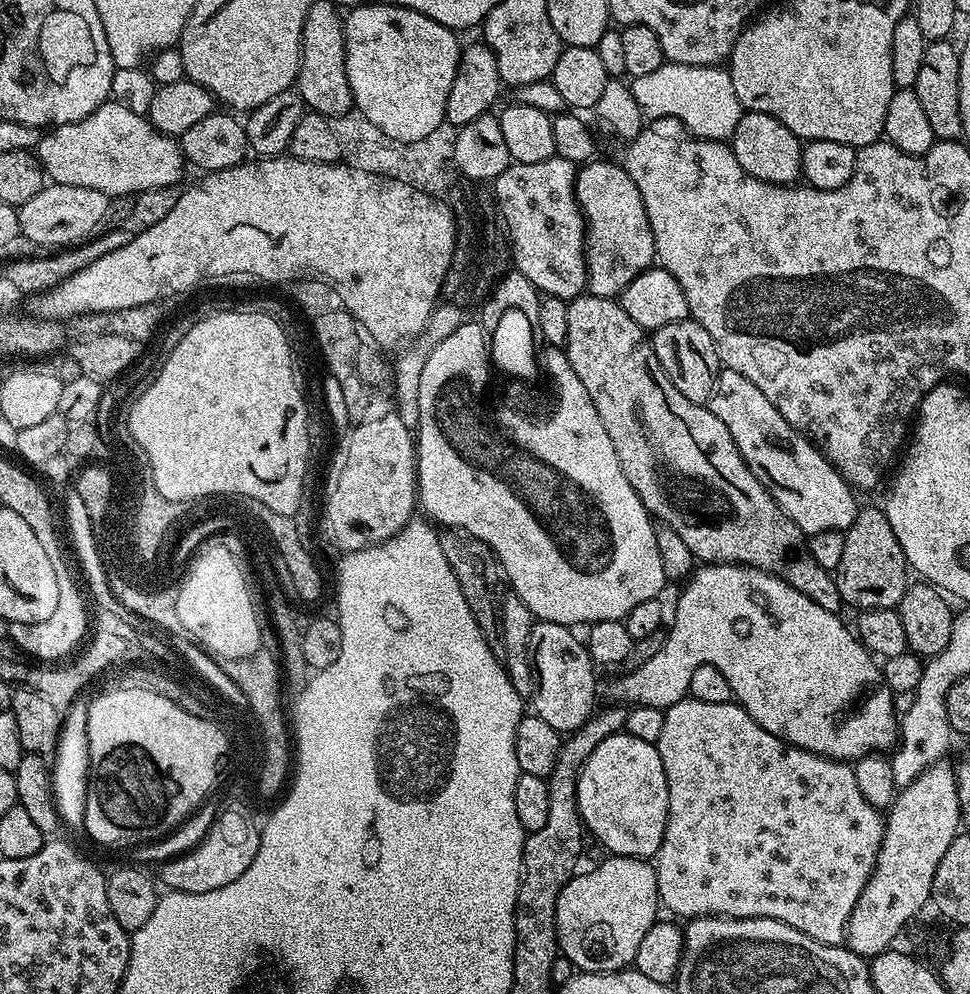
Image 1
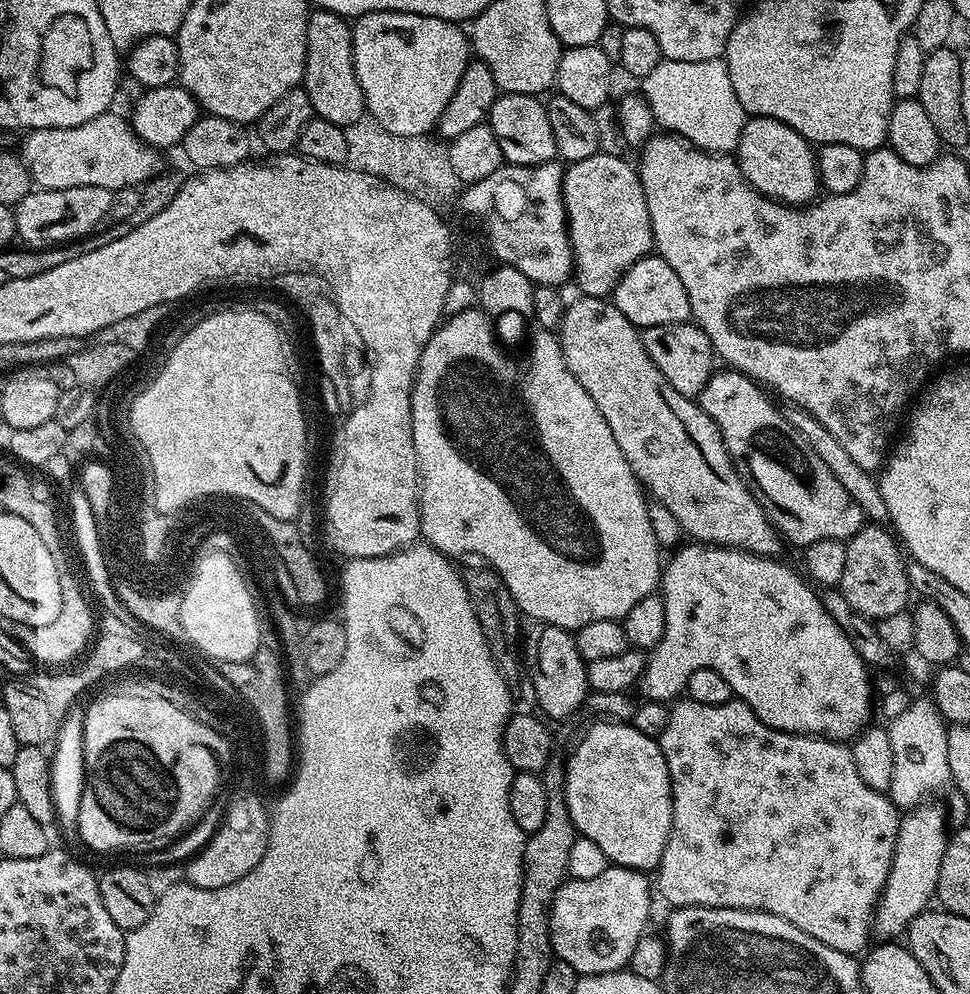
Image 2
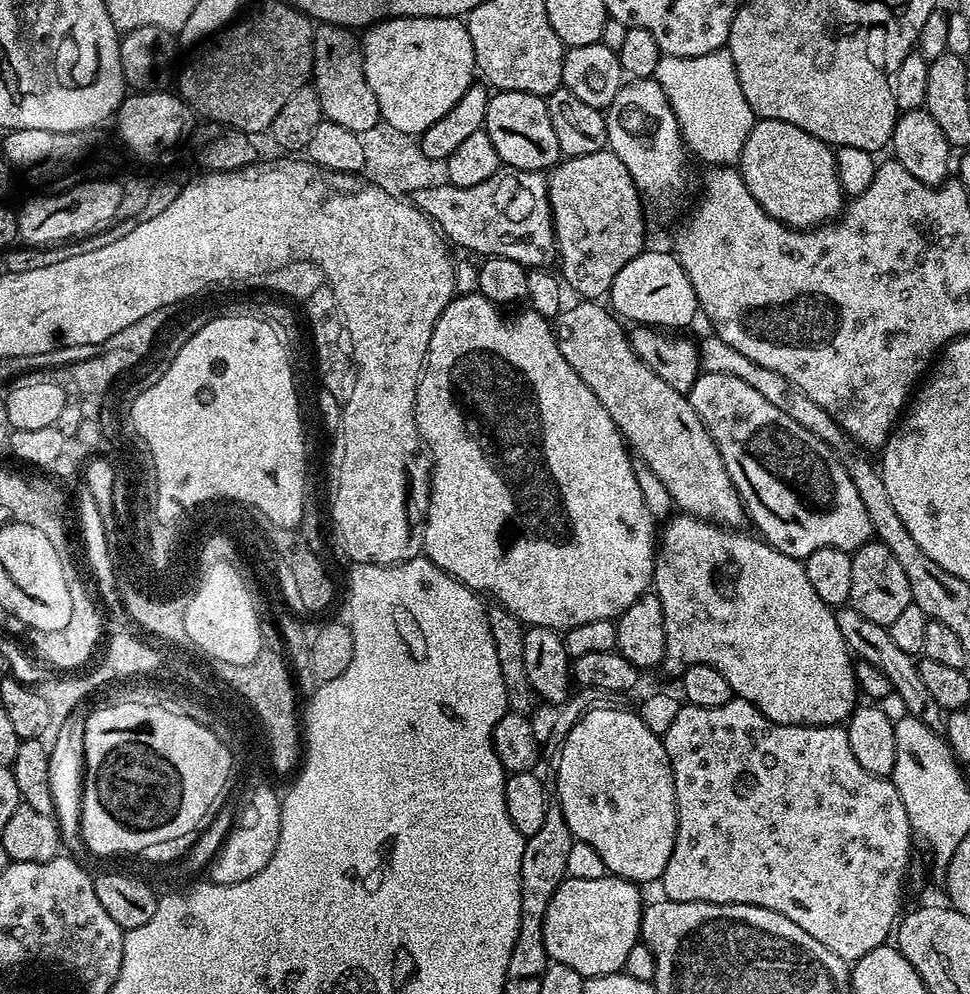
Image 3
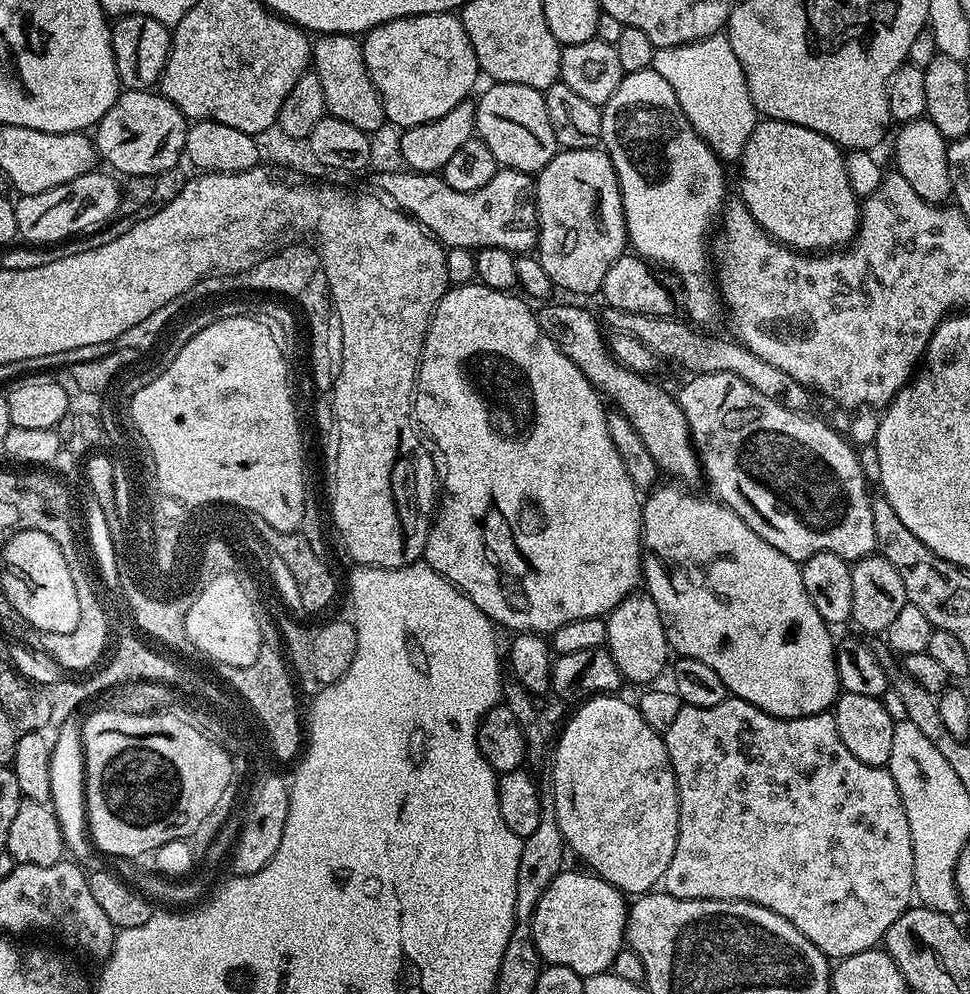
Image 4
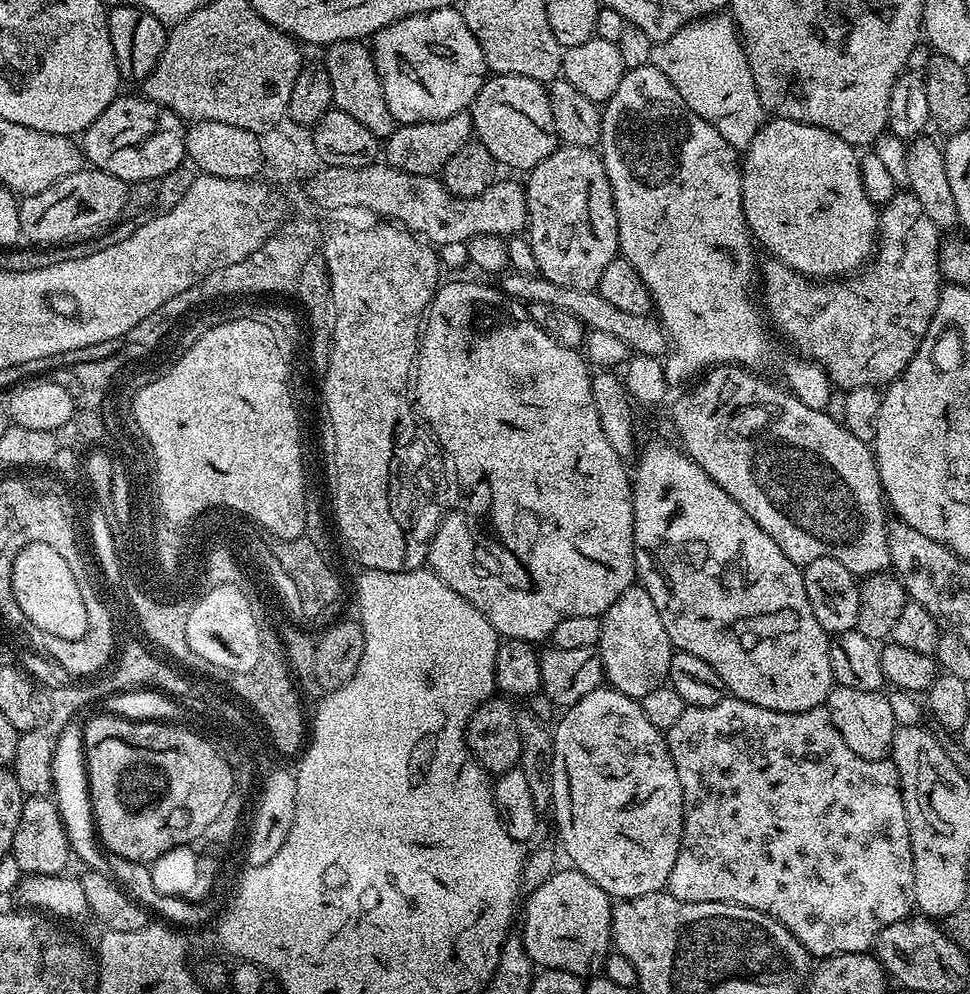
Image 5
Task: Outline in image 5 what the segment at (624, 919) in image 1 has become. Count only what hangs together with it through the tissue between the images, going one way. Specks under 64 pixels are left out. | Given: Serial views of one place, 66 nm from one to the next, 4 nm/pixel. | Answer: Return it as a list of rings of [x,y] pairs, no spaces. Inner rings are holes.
[[[571,866],[561,867],[552,873],[538,890],[527,893],[526,899],[522,904],[522,916],[524,912],[524,929],[518,932],[521,940],[526,946],[526,954],[530,954],[533,965],[541,969],[557,968],[558,970],[569,971],[581,978],[591,977],[599,973],[604,967],[604,960],[608,957],[610,949],[613,947],[612,942],[612,906],[613,897],[602,890],[586,874],[577,872]]]

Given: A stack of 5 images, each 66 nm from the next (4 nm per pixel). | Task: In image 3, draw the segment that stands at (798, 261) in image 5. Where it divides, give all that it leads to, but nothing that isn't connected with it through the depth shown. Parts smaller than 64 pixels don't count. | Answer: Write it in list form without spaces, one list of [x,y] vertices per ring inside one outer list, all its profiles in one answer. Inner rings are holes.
[[[757,119],[750,130],[750,138],[746,138],[746,146],[742,146],[738,171],[750,194],[754,194],[754,202],[758,202],[758,206],[762,206],[762,210],[766,210],[770,218],[787,224],[789,228],[811,230],[827,224],[840,215],[846,204],[846,197],[836,174],[835,151],[818,138],[806,134],[806,130],[790,126],[790,122]]]

